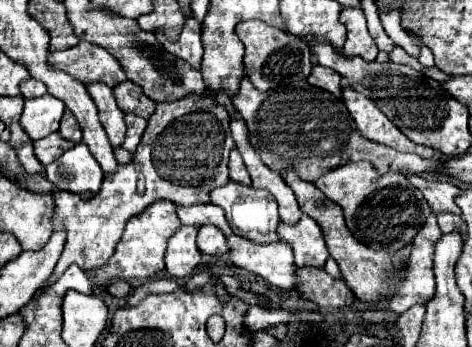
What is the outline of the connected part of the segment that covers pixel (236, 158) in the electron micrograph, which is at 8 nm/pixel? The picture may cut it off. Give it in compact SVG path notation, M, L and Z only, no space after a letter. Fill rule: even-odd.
M233 149L231 157L229 157L229 177L237 183L243 183L243 185L251 185L251 177L245 169L245 163L243 163L243 157L237 149Z

